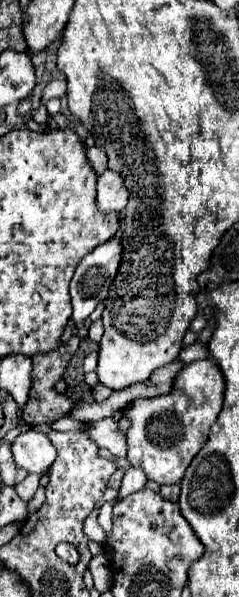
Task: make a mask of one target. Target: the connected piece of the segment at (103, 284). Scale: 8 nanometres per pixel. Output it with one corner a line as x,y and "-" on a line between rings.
112,238
102,246
94,248
76,268
70,282
72,296
72,318
82,324
108,296
110,284
118,272
120,264
120,240

